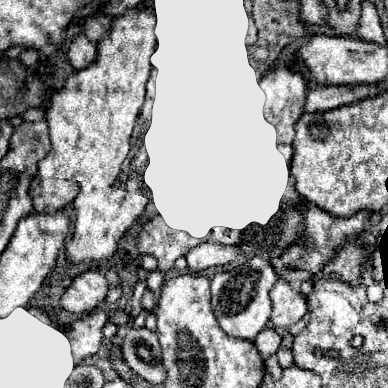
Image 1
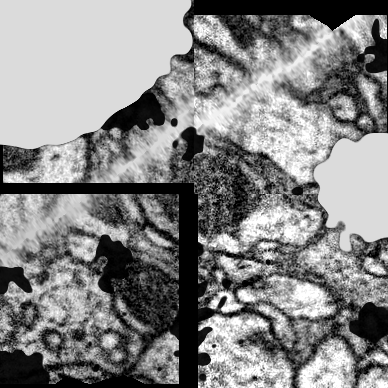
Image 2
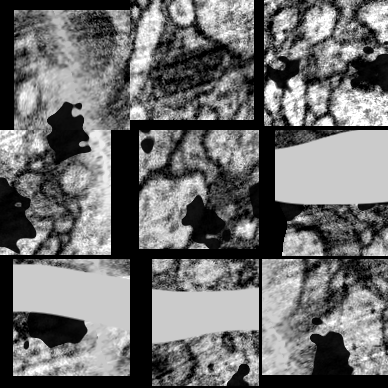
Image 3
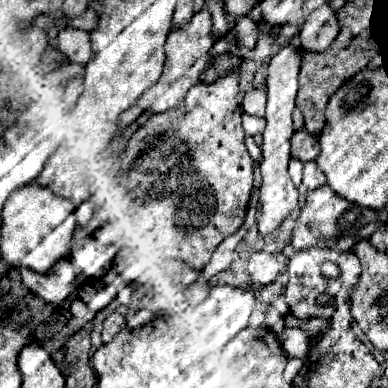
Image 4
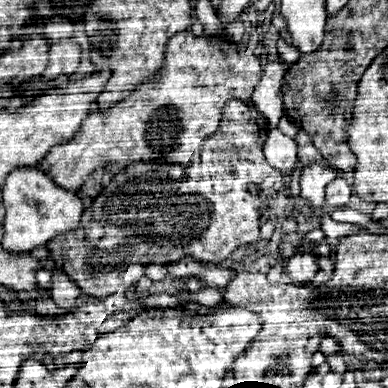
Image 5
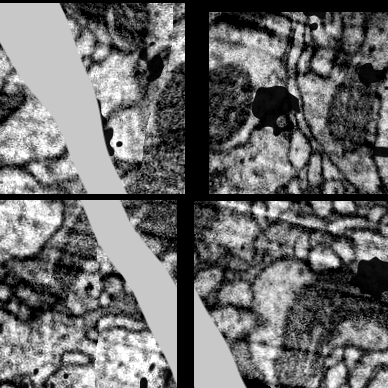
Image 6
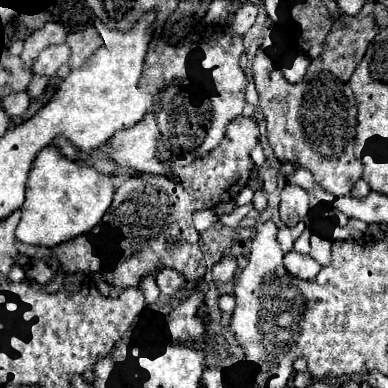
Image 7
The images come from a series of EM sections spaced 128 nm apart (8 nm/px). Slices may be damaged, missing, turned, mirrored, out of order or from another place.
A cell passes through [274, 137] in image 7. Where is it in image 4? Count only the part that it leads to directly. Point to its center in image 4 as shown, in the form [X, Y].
[361, 14]

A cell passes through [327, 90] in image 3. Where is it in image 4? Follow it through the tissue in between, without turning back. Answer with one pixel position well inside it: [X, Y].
[305, 147]

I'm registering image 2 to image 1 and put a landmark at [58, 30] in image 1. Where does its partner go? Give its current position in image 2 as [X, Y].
[367, 94]

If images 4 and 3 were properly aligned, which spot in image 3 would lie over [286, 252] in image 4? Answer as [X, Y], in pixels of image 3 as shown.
[159, 96]

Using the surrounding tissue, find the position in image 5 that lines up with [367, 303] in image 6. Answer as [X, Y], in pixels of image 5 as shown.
[349, 309]

